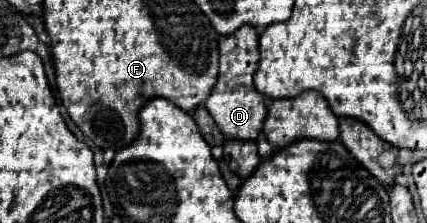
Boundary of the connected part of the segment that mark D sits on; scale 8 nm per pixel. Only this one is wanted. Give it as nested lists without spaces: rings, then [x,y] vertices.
[[[246,24],[234,34],[220,38],[220,78],[206,100],[206,108],[226,138],[248,142],[256,140],[262,132],[264,114],[268,114],[268,102],[252,86],[252,72],[256,72],[258,62],[258,32],[254,26]]]

